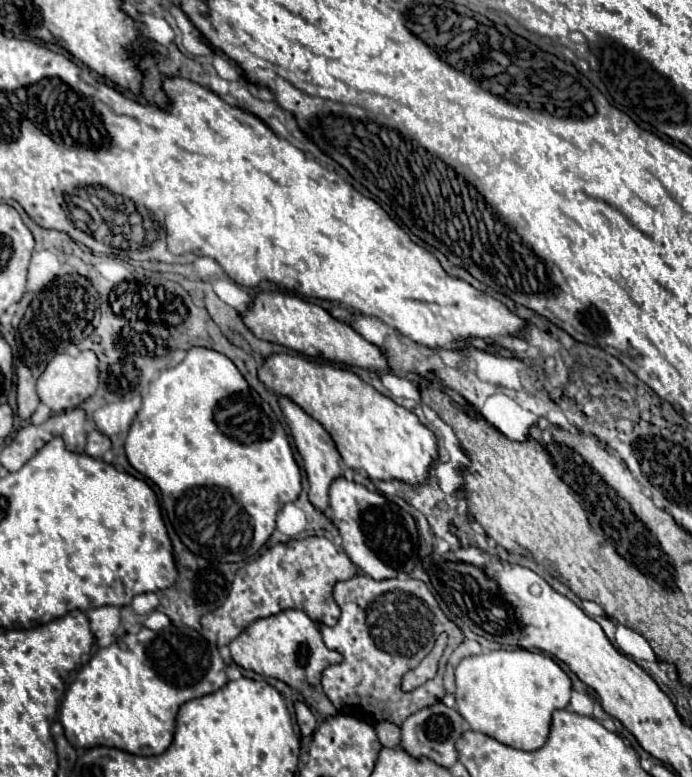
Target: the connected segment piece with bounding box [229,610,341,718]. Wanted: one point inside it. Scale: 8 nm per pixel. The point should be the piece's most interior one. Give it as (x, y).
(289, 647)

